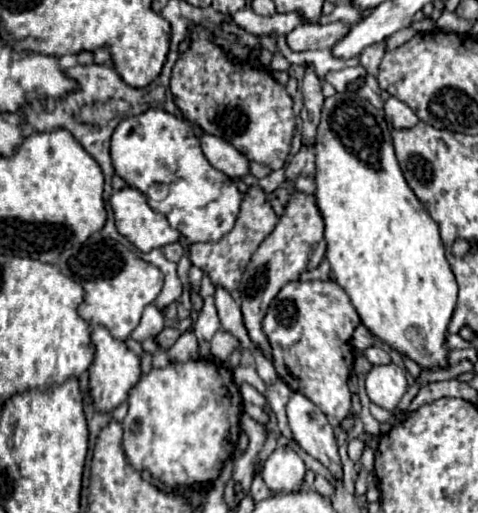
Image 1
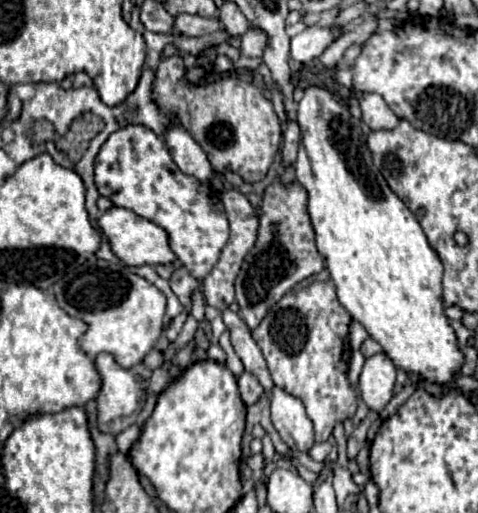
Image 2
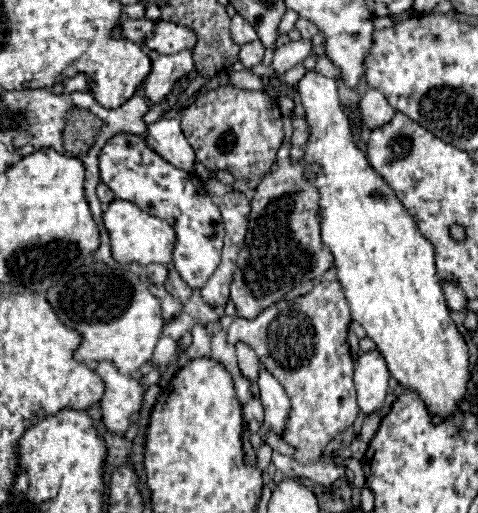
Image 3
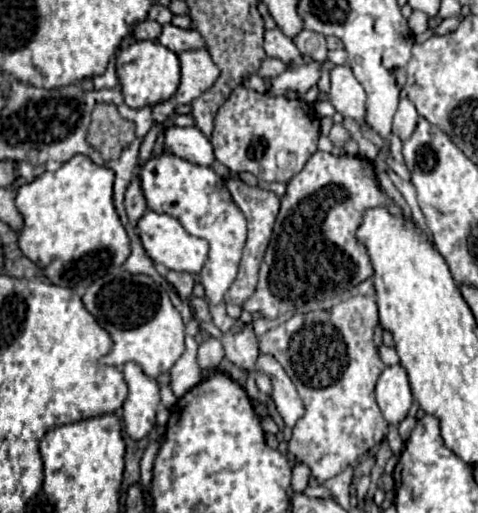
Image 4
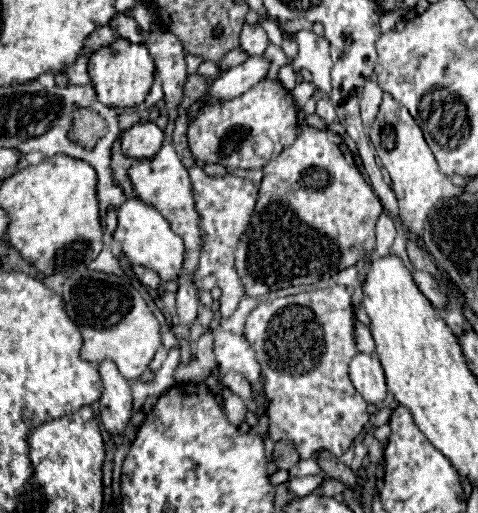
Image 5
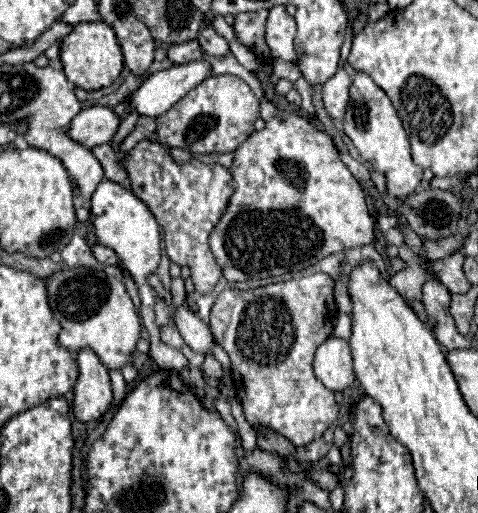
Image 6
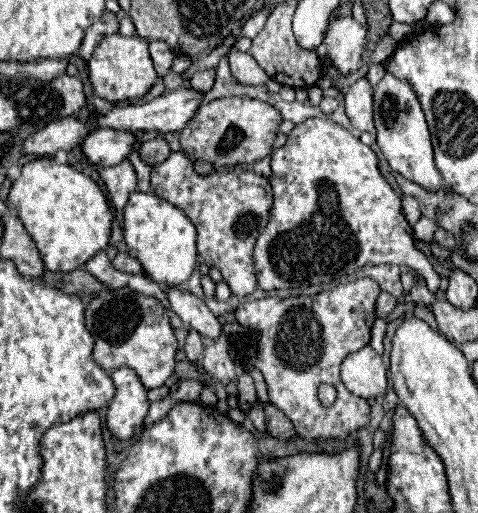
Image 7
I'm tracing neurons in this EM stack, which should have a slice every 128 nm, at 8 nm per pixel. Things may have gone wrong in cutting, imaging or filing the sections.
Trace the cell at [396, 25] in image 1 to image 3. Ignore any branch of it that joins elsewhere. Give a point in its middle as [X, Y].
[285, 58]

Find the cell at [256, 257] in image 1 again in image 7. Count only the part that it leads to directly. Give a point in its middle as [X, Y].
[332, 212]

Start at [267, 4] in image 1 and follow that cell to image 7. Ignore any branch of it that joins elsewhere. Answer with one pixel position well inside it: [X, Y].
[244, 67]

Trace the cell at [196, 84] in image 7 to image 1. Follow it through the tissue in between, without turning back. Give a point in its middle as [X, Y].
[308, 37]

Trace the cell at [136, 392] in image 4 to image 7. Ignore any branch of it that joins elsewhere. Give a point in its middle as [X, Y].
[127, 412]

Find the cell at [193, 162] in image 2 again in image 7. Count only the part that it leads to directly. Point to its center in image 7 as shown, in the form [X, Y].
[106, 148]

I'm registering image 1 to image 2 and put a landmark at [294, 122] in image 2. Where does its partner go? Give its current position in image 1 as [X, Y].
[317, 119]

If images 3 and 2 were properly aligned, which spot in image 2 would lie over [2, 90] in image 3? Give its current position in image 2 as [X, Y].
[13, 84]

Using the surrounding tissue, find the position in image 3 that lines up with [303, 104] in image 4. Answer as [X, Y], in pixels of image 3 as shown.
[270, 96]

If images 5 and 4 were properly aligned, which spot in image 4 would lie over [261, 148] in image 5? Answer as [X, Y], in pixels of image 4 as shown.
[285, 160]

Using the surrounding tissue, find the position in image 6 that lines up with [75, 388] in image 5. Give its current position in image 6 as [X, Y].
[45, 377]

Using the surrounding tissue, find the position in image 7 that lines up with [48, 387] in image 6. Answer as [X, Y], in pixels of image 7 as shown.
[80, 402]

